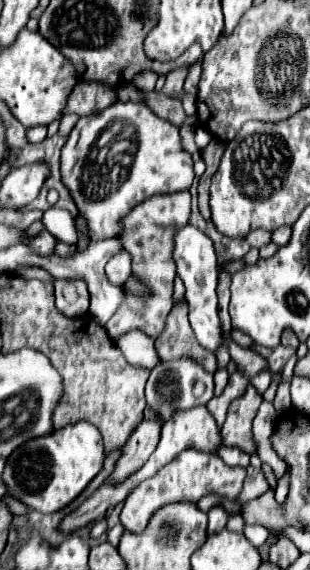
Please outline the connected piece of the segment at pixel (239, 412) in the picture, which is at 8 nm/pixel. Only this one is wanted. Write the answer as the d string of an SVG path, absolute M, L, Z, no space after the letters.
M248 385L246 393L234 399L228 407L228 415L222 427L222 441L226 445L238 447L246 453L256 453L256 441L252 434L252 423L258 411L258 405L263 402L262 395Z

